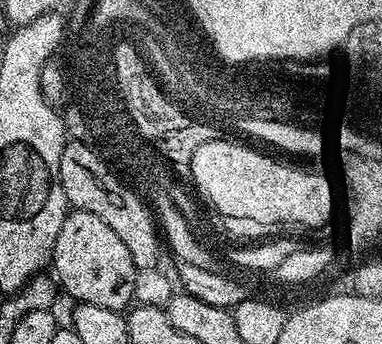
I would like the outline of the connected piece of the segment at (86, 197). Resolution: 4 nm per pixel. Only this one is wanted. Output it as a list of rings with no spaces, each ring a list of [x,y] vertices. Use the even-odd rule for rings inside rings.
[[[72,140],[65,143],[60,173],[62,174],[62,190],[66,190],[66,198],[73,209],[90,214],[98,214],[122,242],[130,250],[137,269],[155,269],[160,263],[160,244],[162,248],[162,236],[158,231],[154,213],[145,201],[133,195],[130,196],[92,196],[92,186],[104,186],[106,177],[96,167],[95,157],[90,147],[81,140]],[[153,220],[153,221],[152,221]]]

